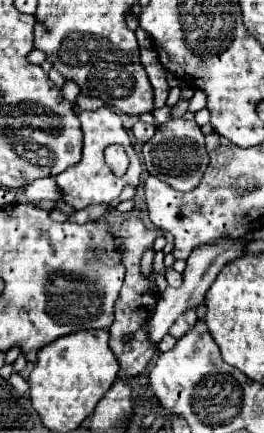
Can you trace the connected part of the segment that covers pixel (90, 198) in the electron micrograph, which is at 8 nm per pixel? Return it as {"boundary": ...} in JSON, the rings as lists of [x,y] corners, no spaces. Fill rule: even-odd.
{"boundary":[[[103,106],[95,112],[79,112],[79,120],[81,120],[81,130],[83,130],[83,136],[85,136],[85,142],[83,142],[83,156],[81,156],[81,162],[75,164],[75,166],[69,166],[65,172],[61,172],[59,176],[55,176],[61,192],[63,192],[63,200],[73,206],[75,210],[83,210],[91,204],[109,204],[111,200],[115,200],[121,190],[131,184],[135,188],[139,188],[141,184],[141,158],[137,156],[133,144],[131,144],[131,136],[129,132],[123,128],[123,122],[119,118],[119,114],[115,114],[109,106]],[[109,144],[123,144],[127,154],[129,154],[129,170],[125,172],[123,178],[117,178],[111,174],[109,166],[105,164],[103,160],[103,150],[109,146]]]}

